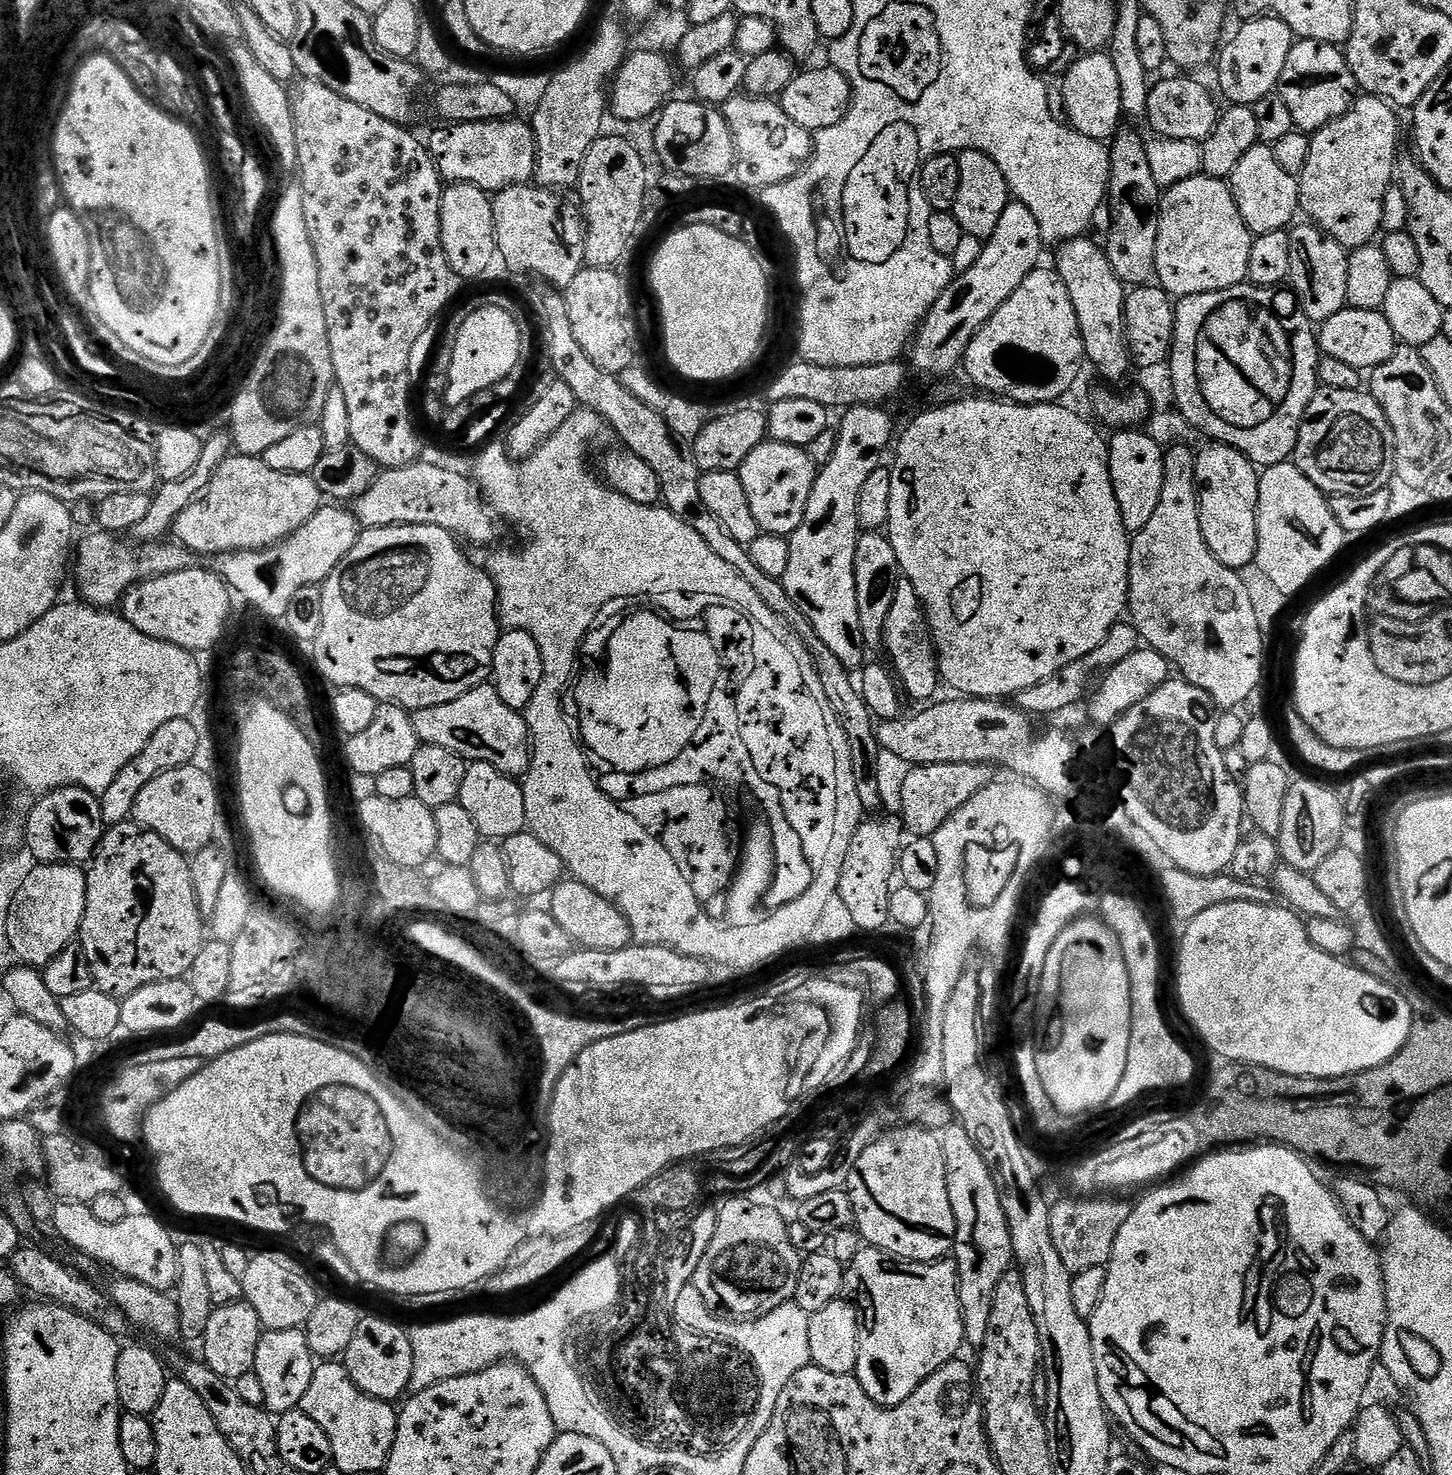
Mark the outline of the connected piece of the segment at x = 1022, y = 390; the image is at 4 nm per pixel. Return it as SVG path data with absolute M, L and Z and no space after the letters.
M1037 266L1032 273L1022 282L1014 294L1010 294L1010 298L1006 298L1006 302L1002 302L1002 306L998 306L998 310L993 316L987 320L984 325L977 330L974 338L970 342L967 350L964 352L962 361L962 372L965 372L974 383L980 388L985 388L985 393L991 394L996 398L1003 398L1005 401L1014 404L1055 404L1072 388L1072 383L1080 376L1080 363L1085 363L1084 347L1082 346L1082 336L1078 320L1074 314L1074 306L1070 302L1070 294L1066 294L1066 286L1062 282L1062 278L1051 267Z

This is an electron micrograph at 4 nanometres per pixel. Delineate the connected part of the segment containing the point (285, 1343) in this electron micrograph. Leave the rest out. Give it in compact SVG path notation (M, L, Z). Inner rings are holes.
M303 1330L265 1331L258 1342L258 1354L254 1358L254 1371L266 1397L264 1408L273 1417L285 1416L288 1412L299 1409L302 1397L310 1387L310 1378L314 1378L317 1361L312 1355L308 1339Z

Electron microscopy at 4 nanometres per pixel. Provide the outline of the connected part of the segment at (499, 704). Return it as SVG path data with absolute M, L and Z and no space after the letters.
M491 683L479 684L474 690L462 694L462 698L454 698L454 702L415 709L412 721L421 744L454 750L454 754L469 762L490 762L490 766L498 766L498 770L502 770L507 776L517 778L523 777L532 766L527 719L519 711L506 706L506 702L498 698L498 690Z

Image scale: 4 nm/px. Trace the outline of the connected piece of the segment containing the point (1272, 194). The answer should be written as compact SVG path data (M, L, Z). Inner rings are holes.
M1258 142L1250 150L1246 150L1238 166L1234 166L1230 187L1238 206L1238 214L1242 214L1253 237L1285 231L1300 212L1299 179L1286 174L1286 170L1278 166L1278 158L1274 158L1274 150L1269 145Z

